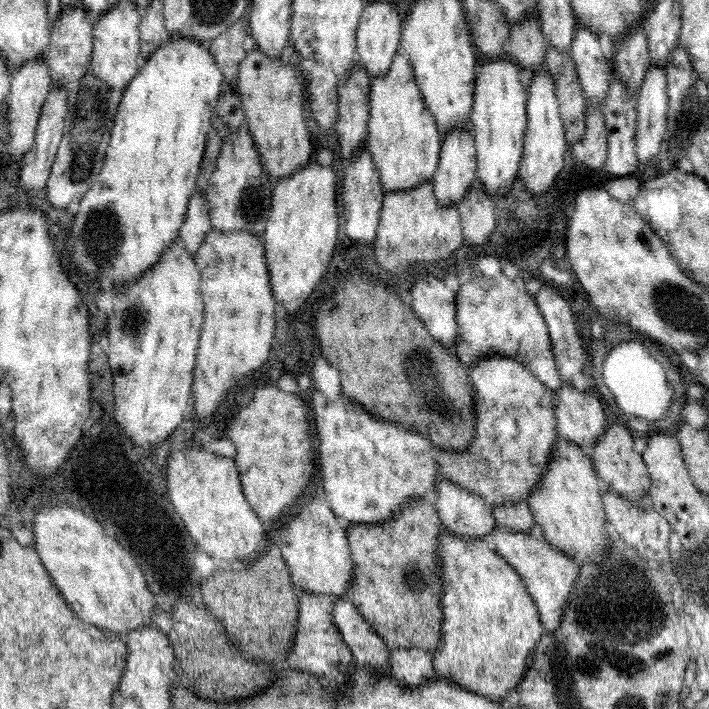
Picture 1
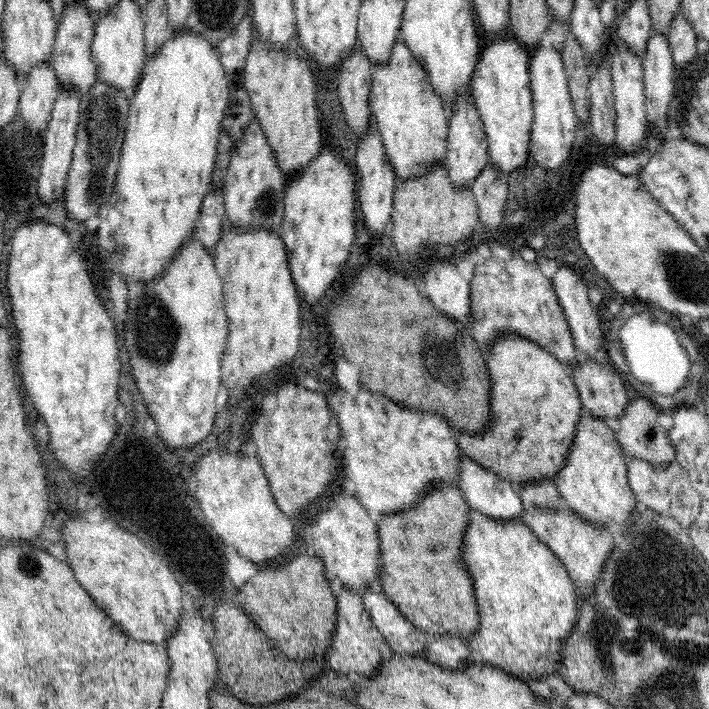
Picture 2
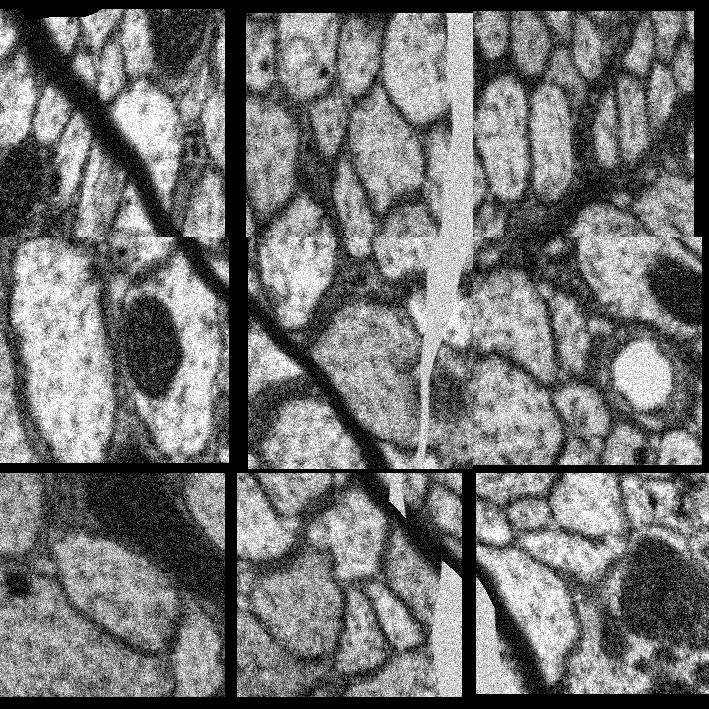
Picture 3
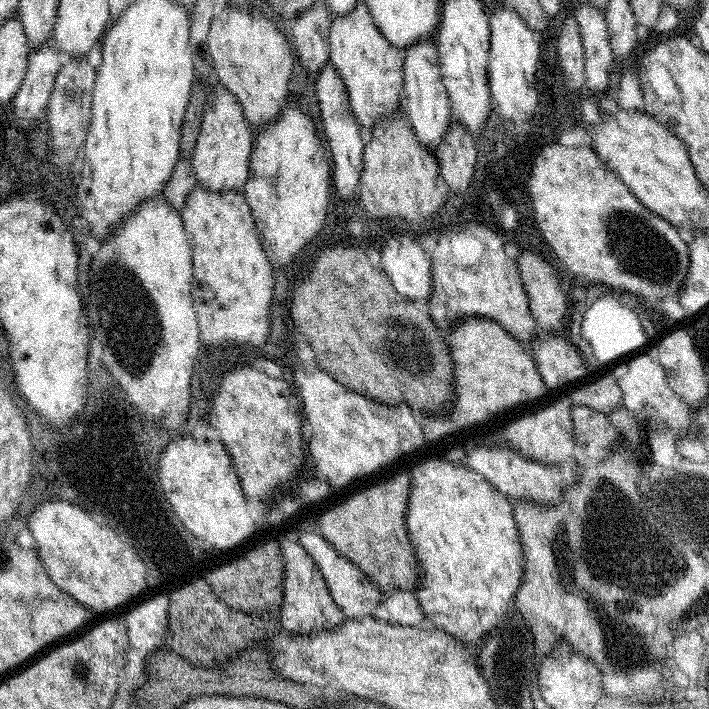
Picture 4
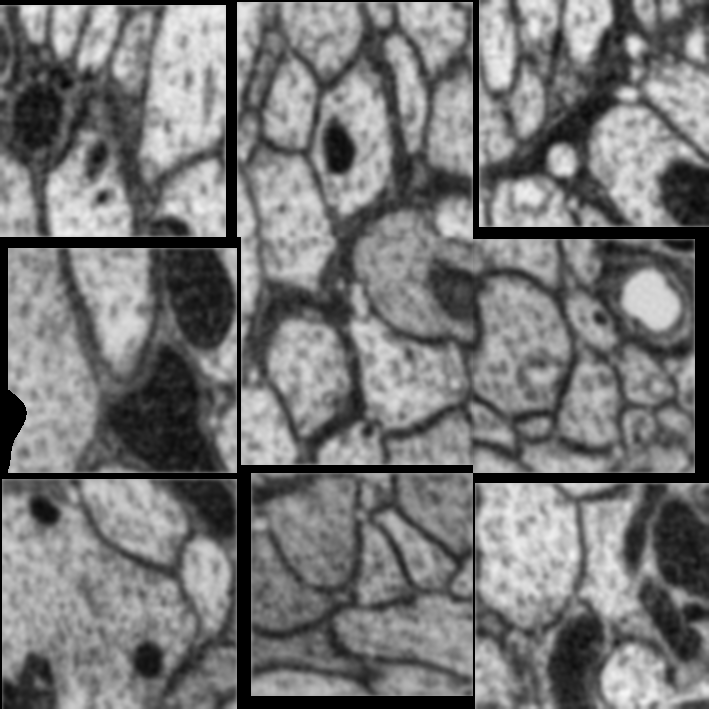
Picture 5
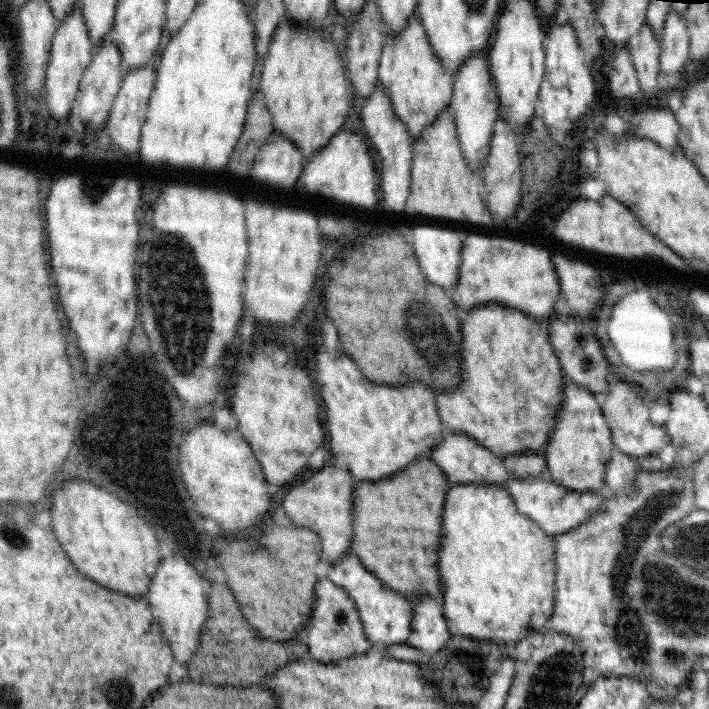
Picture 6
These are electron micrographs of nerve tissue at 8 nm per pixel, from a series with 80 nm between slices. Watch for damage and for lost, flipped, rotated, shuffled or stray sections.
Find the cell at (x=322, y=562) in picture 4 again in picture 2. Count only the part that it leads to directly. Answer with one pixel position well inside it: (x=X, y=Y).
(x=405, y=638)

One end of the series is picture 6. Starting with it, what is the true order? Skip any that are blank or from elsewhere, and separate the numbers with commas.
6, 5, 4, 3, 2, 1

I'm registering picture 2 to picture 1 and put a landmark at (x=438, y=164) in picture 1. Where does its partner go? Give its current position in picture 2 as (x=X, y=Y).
(x=452, y=159)

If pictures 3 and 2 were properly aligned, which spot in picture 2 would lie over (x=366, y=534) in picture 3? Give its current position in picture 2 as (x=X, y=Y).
(x=347, y=530)

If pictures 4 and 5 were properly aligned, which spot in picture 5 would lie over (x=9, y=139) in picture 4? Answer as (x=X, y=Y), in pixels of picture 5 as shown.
(x=67, y=109)

